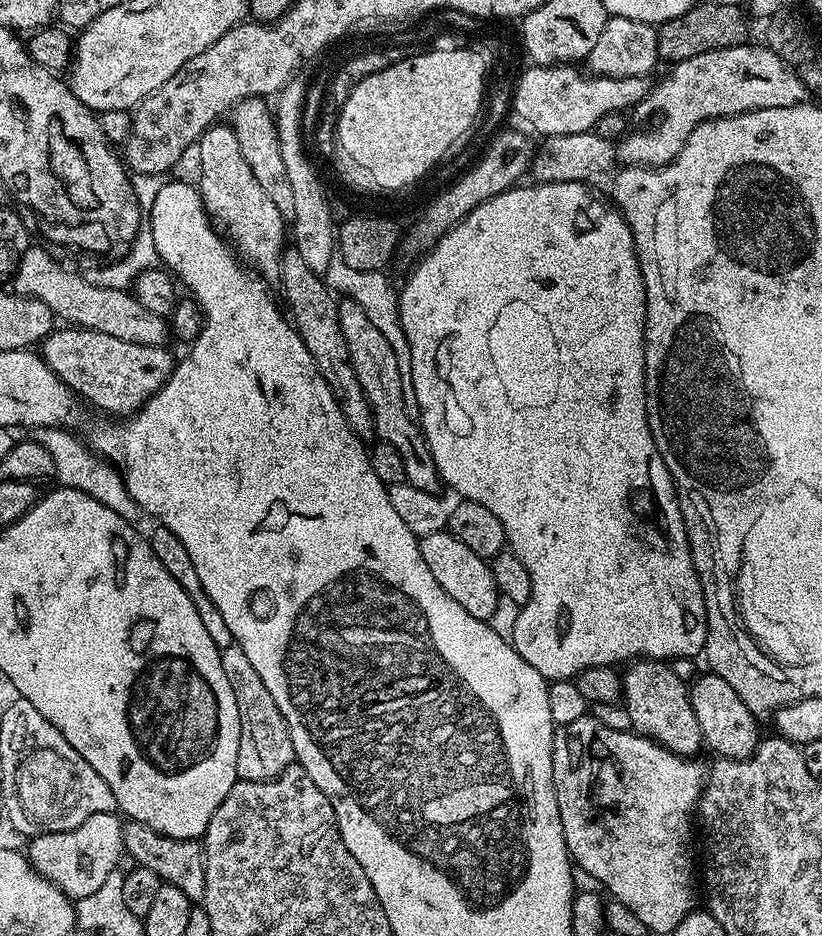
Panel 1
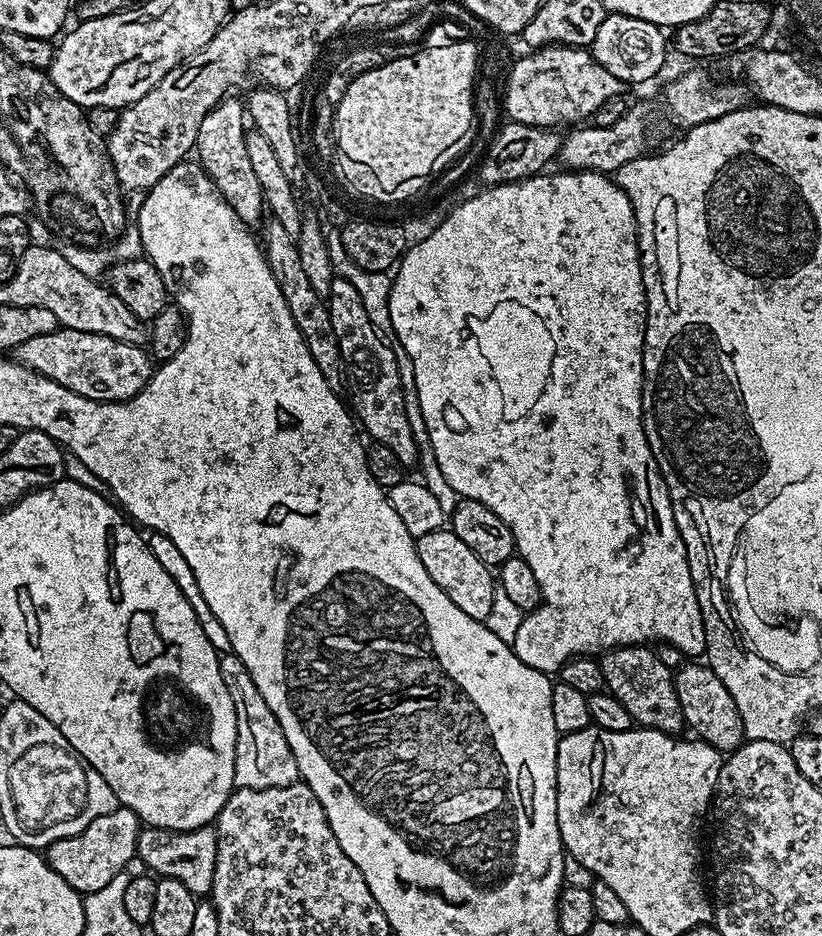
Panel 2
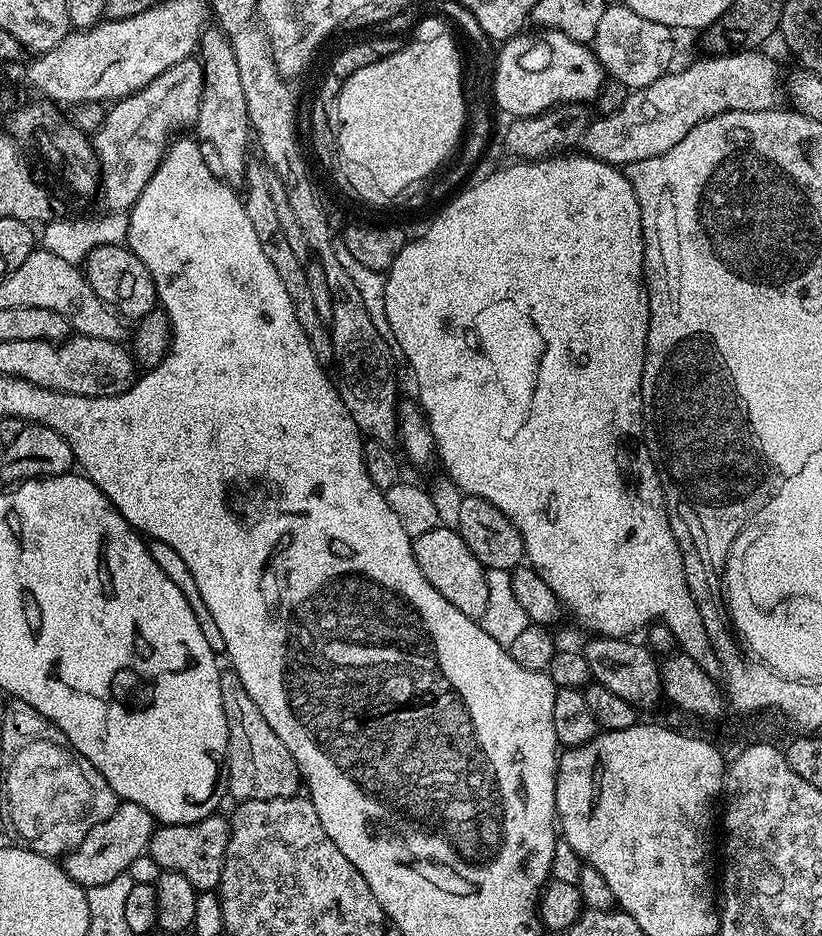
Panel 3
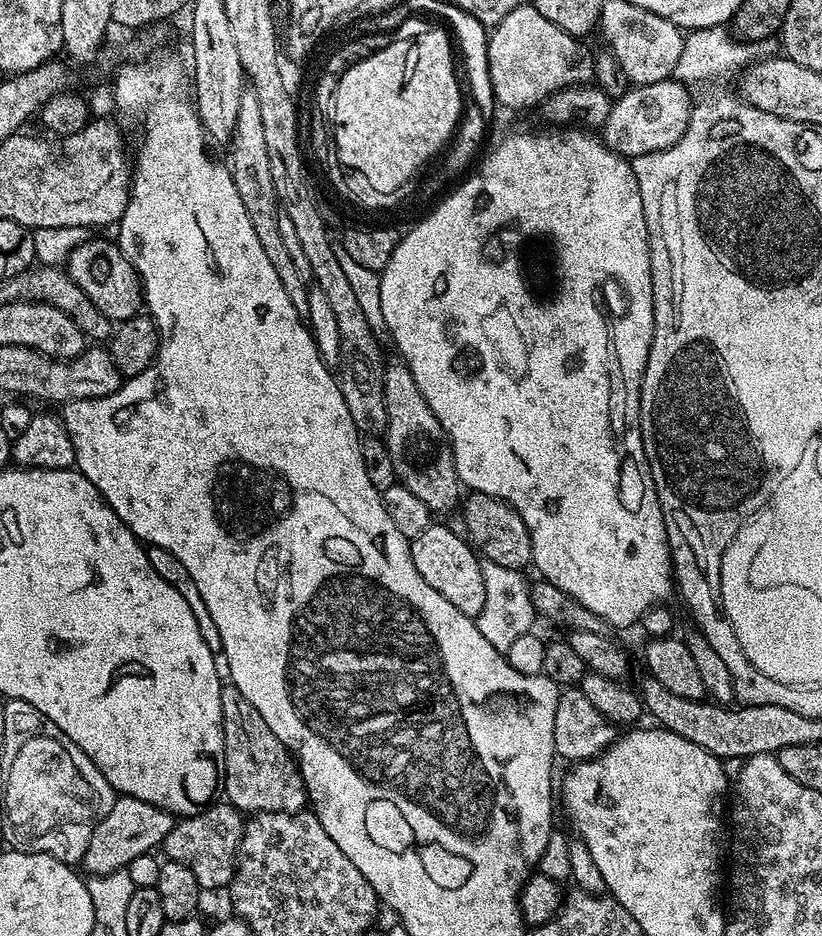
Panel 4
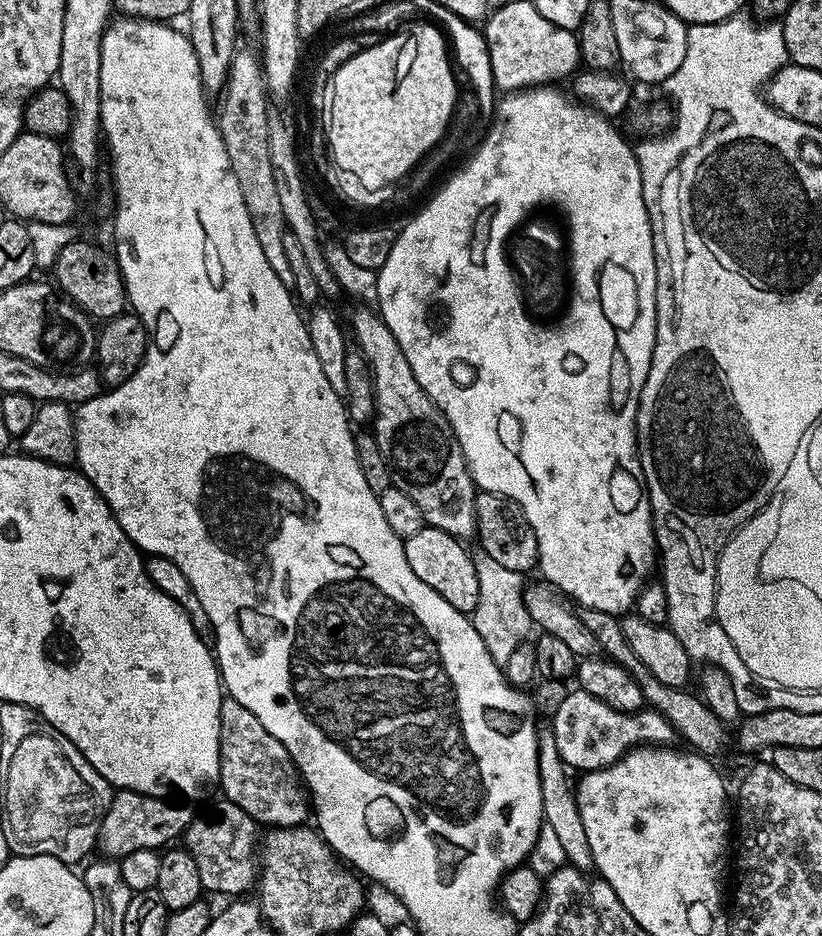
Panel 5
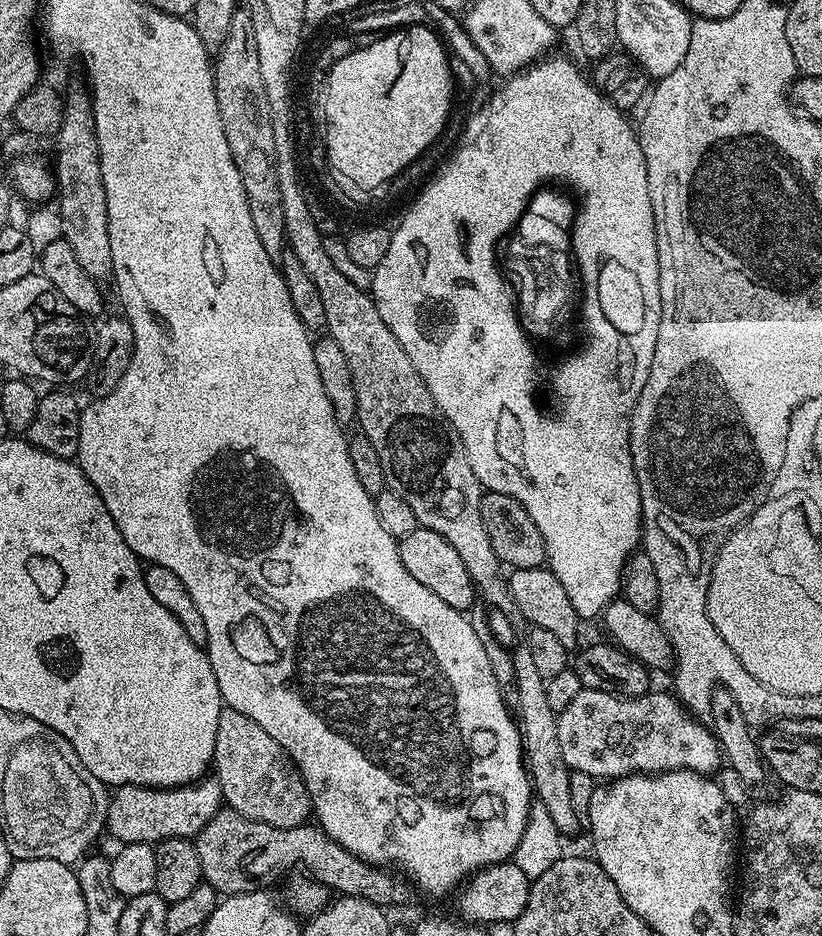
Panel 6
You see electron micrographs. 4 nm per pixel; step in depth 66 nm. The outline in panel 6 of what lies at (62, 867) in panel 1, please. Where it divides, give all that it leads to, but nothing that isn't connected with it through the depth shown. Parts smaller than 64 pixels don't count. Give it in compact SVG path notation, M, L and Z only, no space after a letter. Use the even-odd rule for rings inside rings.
M201 778L194 784L182 784L179 788L147 788L137 784L121 784L108 802L106 832L121 845L146 843L155 846L161 840L169 840L171 836L194 838L212 821L214 814L220 812L223 804L224 795L215 778Z

